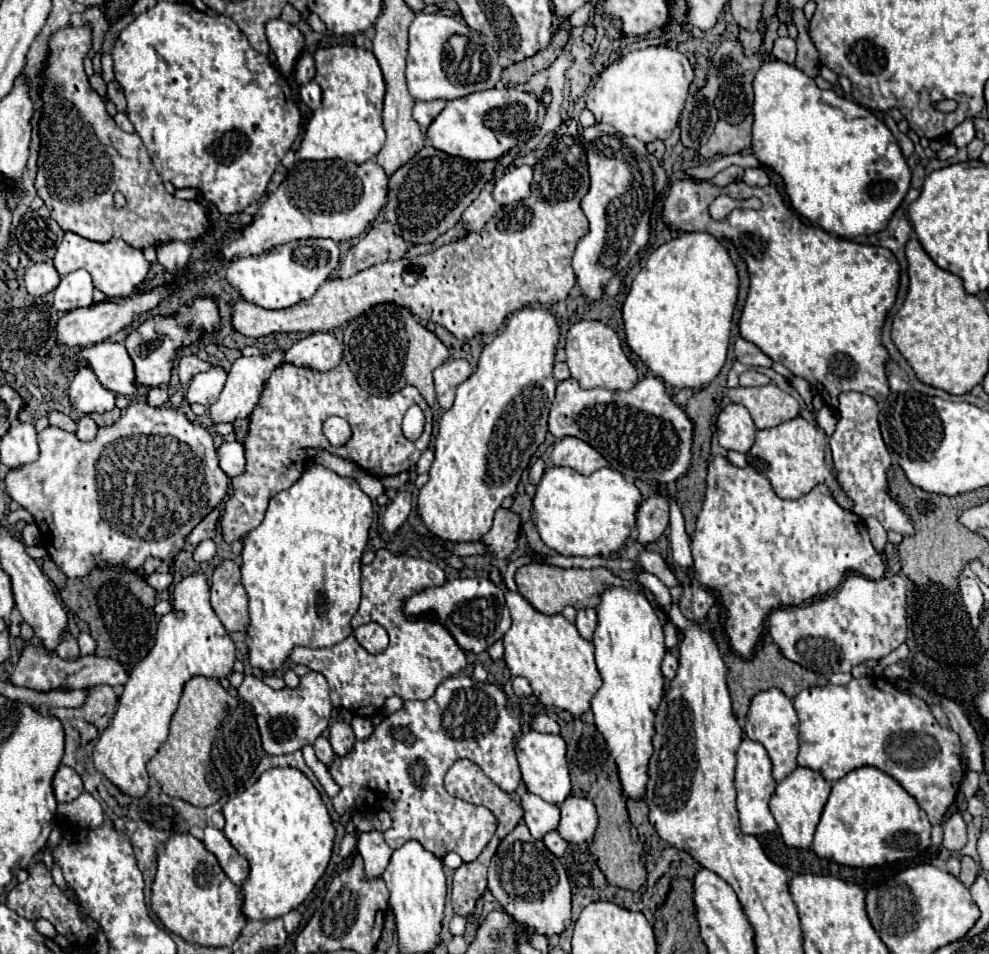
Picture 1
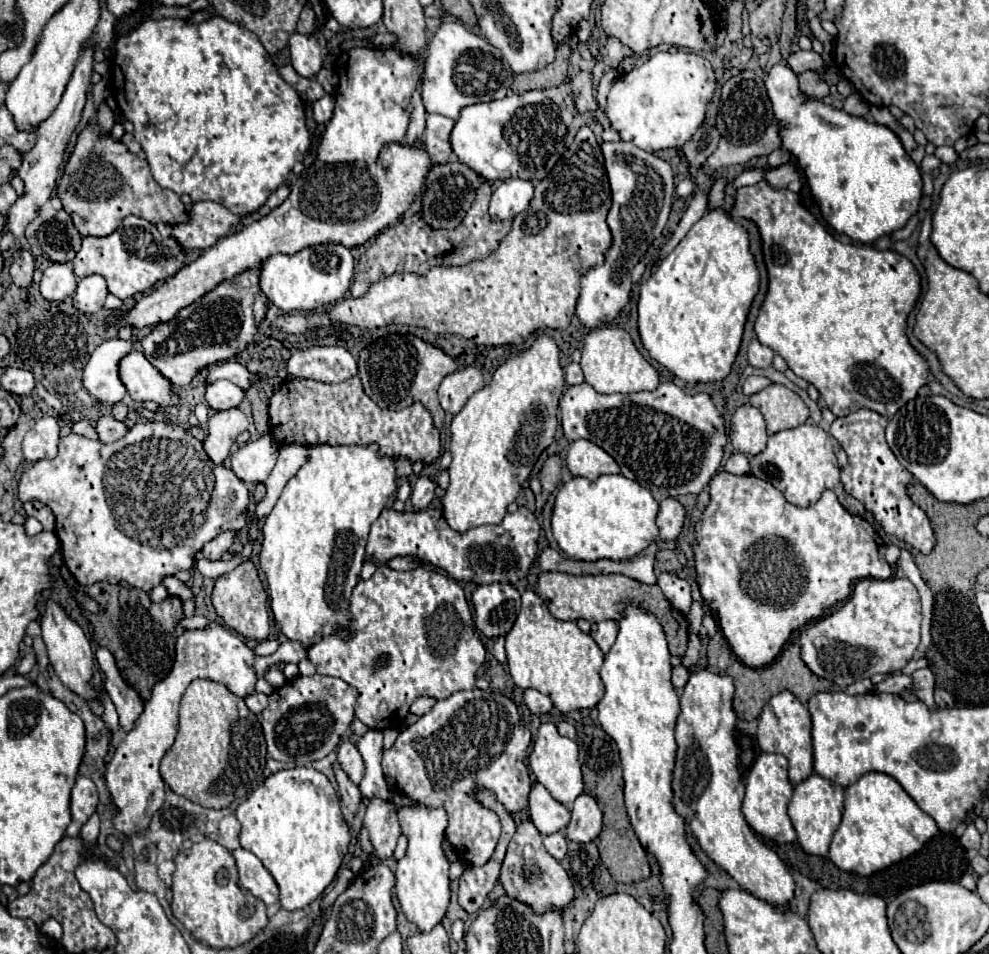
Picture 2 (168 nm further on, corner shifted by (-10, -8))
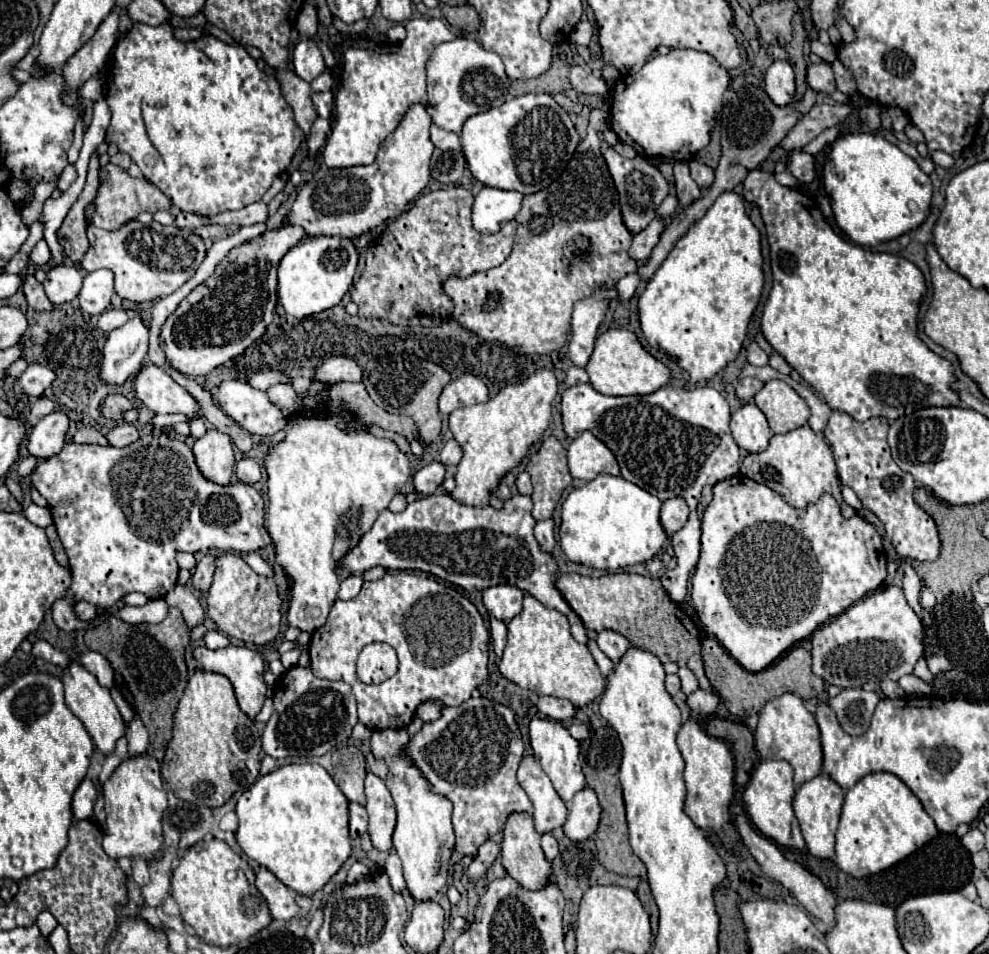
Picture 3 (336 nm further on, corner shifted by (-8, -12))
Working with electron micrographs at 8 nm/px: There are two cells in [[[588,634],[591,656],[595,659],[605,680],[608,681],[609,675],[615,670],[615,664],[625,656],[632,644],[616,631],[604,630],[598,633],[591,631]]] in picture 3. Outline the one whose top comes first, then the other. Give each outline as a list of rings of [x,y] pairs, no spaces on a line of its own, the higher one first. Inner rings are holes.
[[[611,630],[598,632],[596,634],[596,642],[606,658],[614,663],[619,662],[621,657],[625,656],[629,647],[632,647],[631,642],[627,638]]]
[[[591,631],[588,632],[589,634],[589,644],[588,648],[591,652],[591,656],[595,659],[595,663],[597,663],[601,673],[604,675],[606,681],[609,679],[609,675],[611,675],[612,671],[615,670],[615,664],[613,661],[608,660],[606,656],[603,654],[601,649],[596,642],[596,632]]]

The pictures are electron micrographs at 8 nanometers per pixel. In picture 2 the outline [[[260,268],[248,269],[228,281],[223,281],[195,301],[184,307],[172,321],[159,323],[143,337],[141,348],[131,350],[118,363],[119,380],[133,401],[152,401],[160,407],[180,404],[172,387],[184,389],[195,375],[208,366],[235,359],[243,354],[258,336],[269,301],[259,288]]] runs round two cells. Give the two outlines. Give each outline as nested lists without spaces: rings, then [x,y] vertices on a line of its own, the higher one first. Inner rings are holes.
[[[260,268],[248,269],[223,281],[199,301],[181,309],[172,321],[159,323],[143,337],[140,342],[143,356],[171,382],[172,387],[184,389],[200,370],[239,357],[237,353],[243,354],[258,336],[269,306],[259,288],[259,274]]]
[[[140,348],[120,358],[118,374],[126,393],[135,402],[152,401],[160,407],[180,404],[171,382],[149,363]]]

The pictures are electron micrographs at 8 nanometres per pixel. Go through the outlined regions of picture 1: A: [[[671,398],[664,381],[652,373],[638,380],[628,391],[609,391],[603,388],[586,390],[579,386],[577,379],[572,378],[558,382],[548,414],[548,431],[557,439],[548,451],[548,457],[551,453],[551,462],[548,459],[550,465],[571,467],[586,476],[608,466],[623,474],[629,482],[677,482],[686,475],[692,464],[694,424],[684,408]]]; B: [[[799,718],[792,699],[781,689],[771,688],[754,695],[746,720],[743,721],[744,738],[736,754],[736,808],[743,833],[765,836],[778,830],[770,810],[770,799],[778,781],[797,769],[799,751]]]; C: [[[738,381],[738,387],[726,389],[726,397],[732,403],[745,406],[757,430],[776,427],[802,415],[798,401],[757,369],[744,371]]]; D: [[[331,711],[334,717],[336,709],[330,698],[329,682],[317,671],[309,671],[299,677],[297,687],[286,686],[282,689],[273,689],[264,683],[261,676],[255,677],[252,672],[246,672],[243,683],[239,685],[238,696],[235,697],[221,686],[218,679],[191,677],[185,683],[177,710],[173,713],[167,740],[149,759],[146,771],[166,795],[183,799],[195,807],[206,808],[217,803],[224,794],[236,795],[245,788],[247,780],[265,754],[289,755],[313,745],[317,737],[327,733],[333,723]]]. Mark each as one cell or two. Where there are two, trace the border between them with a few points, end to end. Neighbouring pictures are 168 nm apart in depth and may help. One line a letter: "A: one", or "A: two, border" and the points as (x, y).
A: two, border (557, 440), (563, 436), (576, 436), (590, 444), (608, 465)
B: two, border (745, 736), (757, 741), (764, 748), (772, 765), (772, 778), (776, 782)
C: two, border (771, 382), (762, 385), (739, 386)
D: two, border (238, 697), (244, 699), (252, 708), (262, 749), (266, 753)

